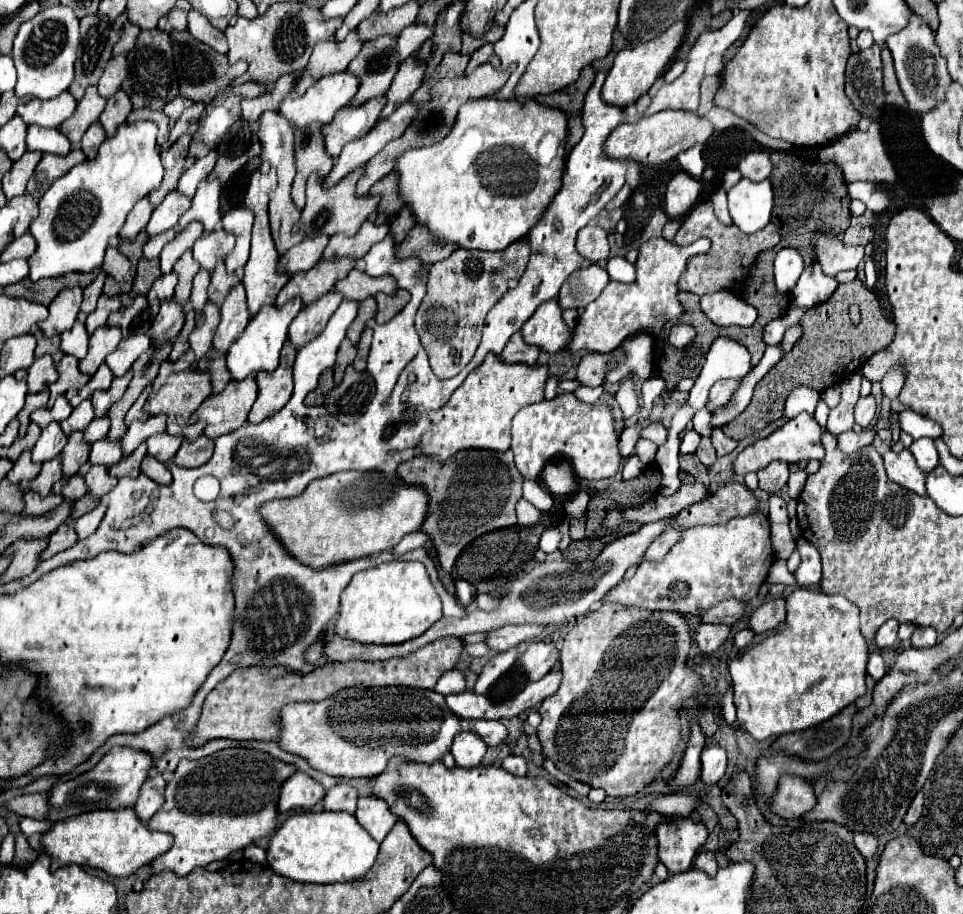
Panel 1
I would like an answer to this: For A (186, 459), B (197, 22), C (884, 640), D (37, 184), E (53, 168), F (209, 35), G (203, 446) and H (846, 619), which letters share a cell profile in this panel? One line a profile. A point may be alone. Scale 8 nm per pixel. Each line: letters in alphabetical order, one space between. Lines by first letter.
A G
B F
C
D E
H

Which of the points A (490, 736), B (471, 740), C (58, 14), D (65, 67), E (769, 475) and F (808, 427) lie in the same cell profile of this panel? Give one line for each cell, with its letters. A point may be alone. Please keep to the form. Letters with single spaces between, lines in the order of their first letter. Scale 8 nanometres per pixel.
A
B
C D
E
F

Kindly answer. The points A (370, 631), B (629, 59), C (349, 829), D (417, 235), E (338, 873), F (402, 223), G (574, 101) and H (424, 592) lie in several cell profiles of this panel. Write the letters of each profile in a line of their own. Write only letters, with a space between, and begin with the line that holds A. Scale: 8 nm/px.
A H
B
C E
D
F
G

